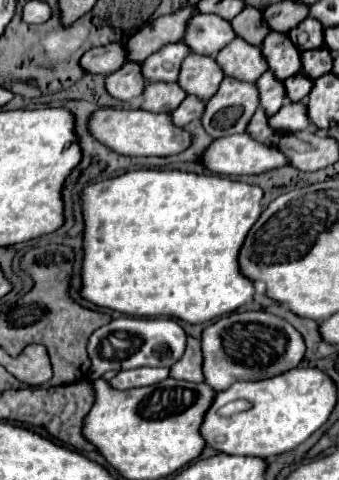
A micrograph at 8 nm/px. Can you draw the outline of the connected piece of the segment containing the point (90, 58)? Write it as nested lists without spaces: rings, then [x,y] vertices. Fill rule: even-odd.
[[[108,43],[108,45],[100,45],[100,47],[86,51],[80,59],[80,65],[88,73],[110,75],[118,71],[126,61],[128,61],[128,51],[124,43]]]

